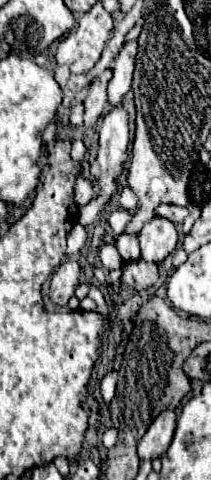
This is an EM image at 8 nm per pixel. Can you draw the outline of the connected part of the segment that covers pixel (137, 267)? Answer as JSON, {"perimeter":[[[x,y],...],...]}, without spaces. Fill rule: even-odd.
{"perimeter":[[[138,259],[138,261],[128,261],[124,267],[126,267],[124,269],[124,275],[122,275],[124,283],[126,285],[132,285],[138,291],[150,287],[158,279],[158,265],[156,263]]]}

